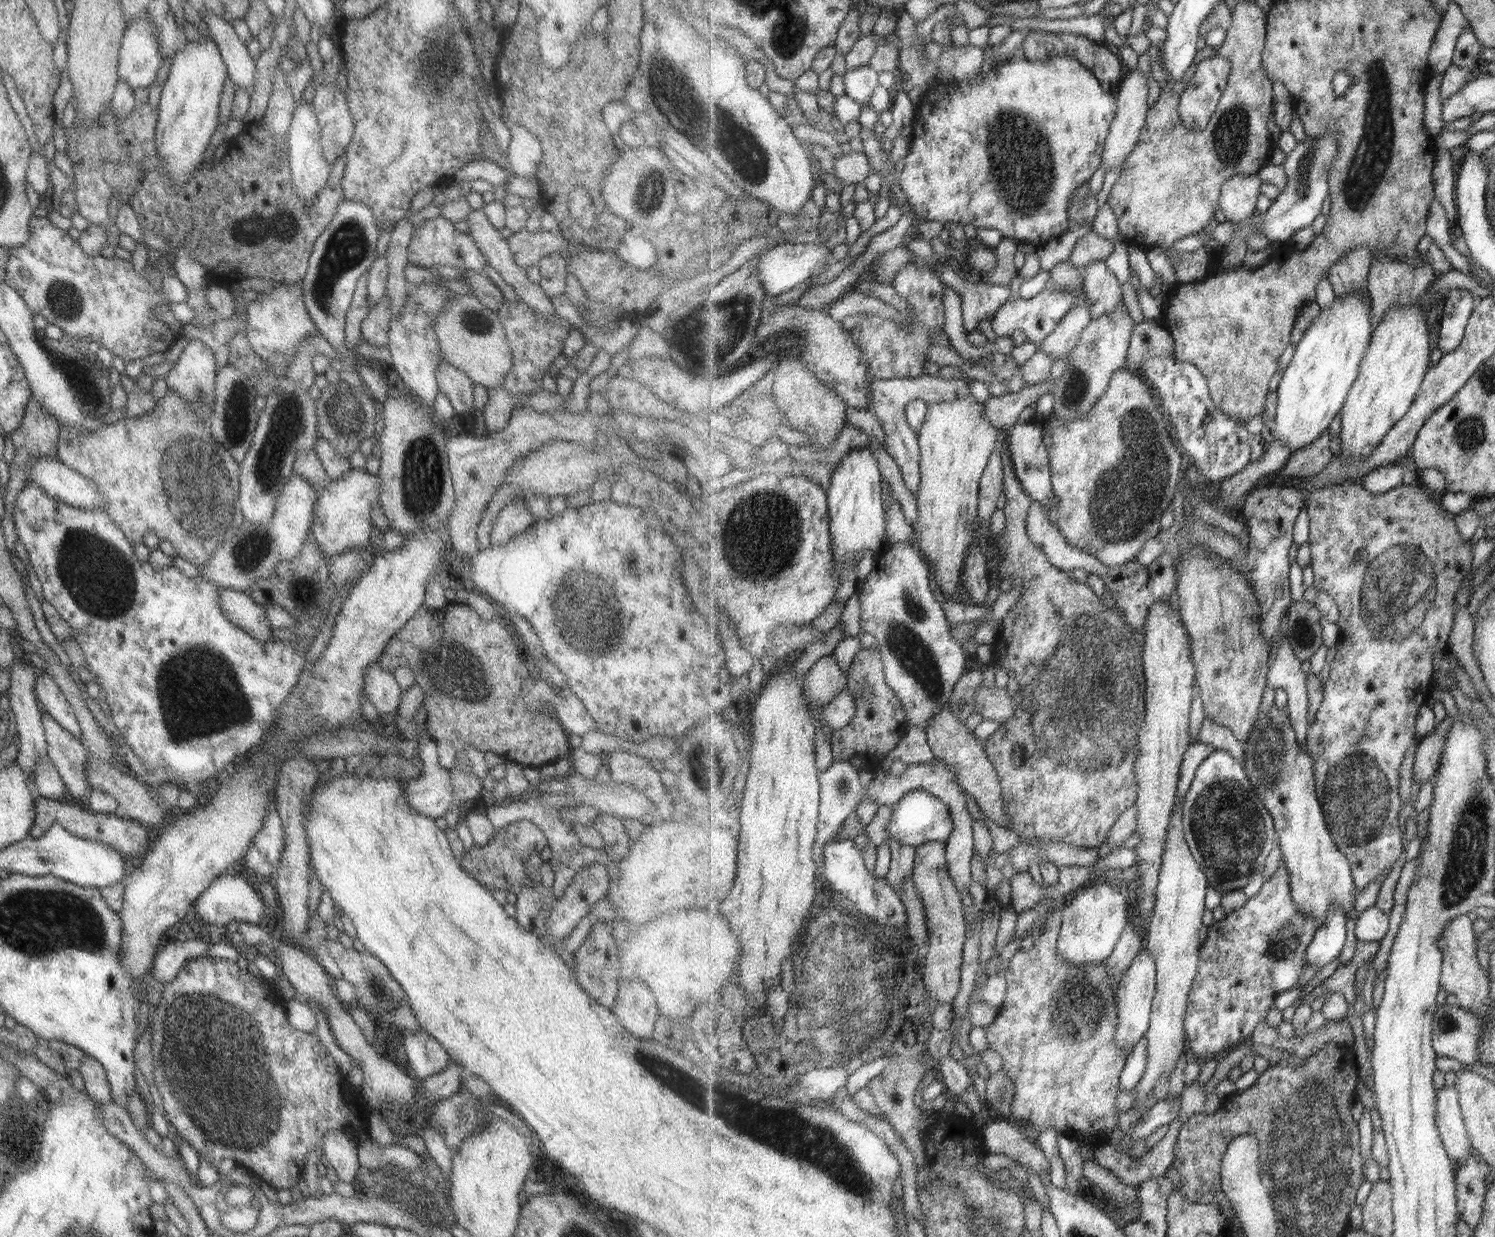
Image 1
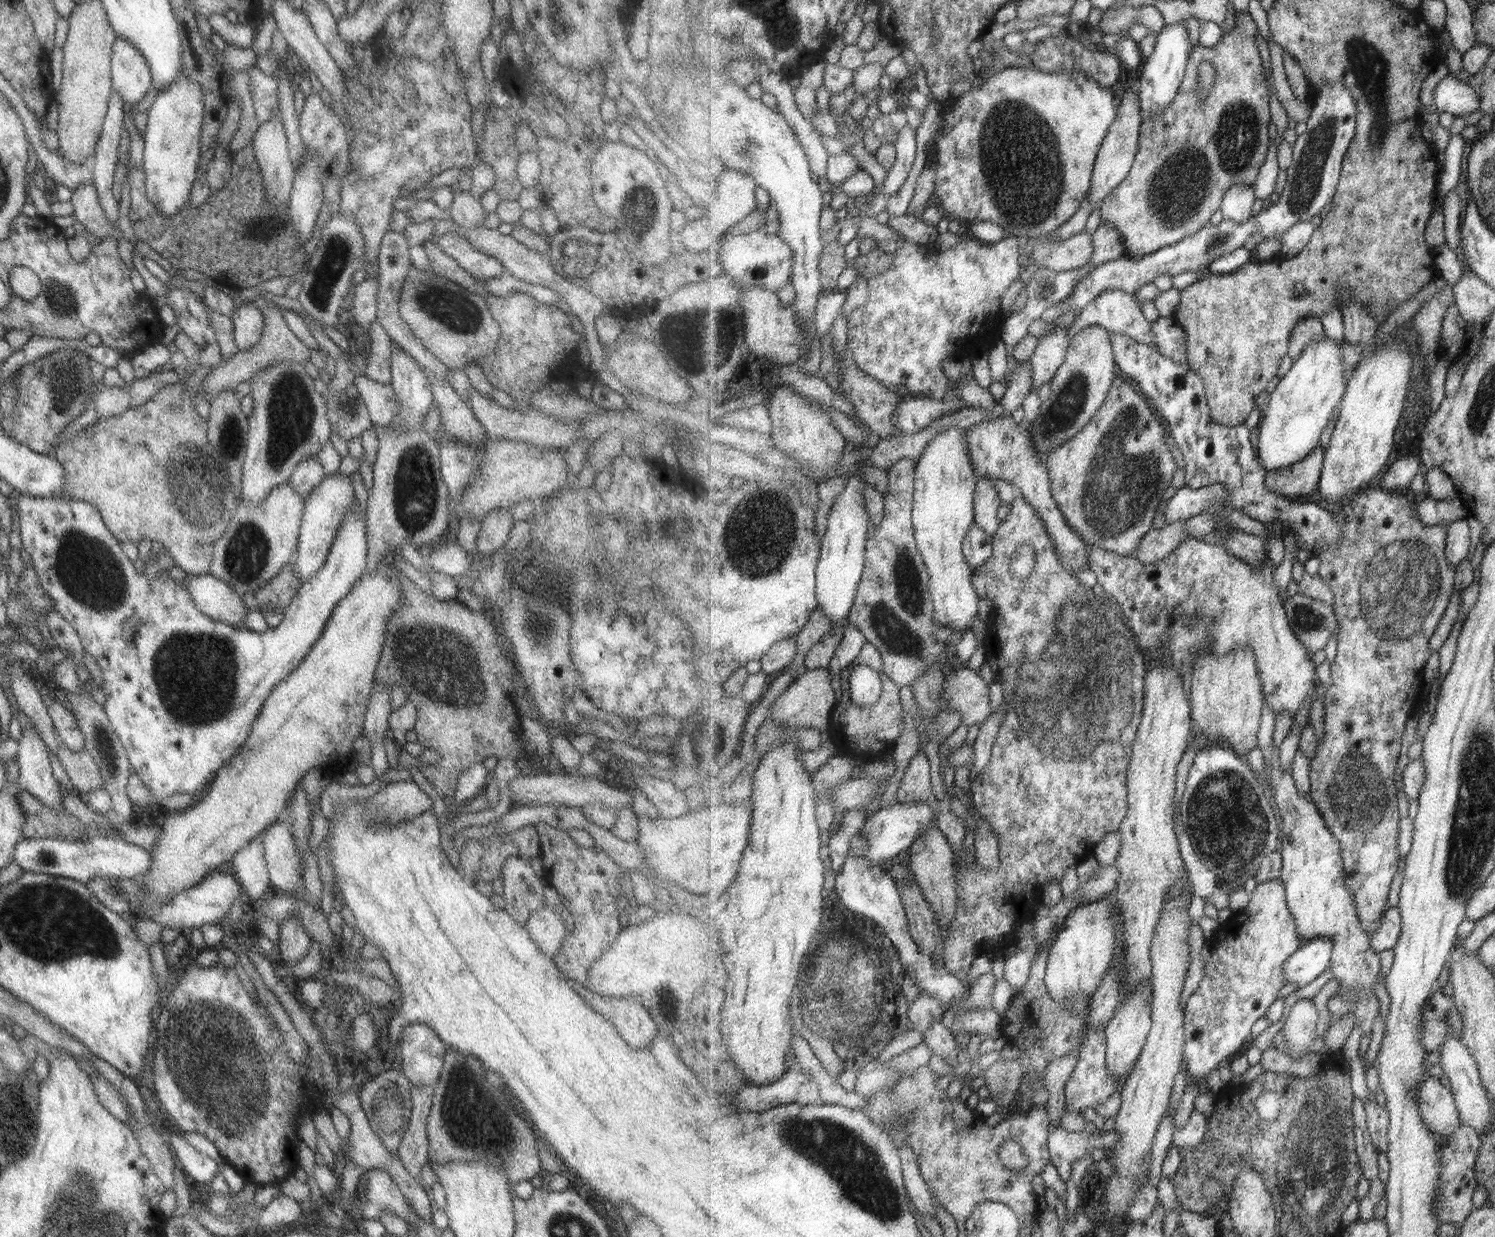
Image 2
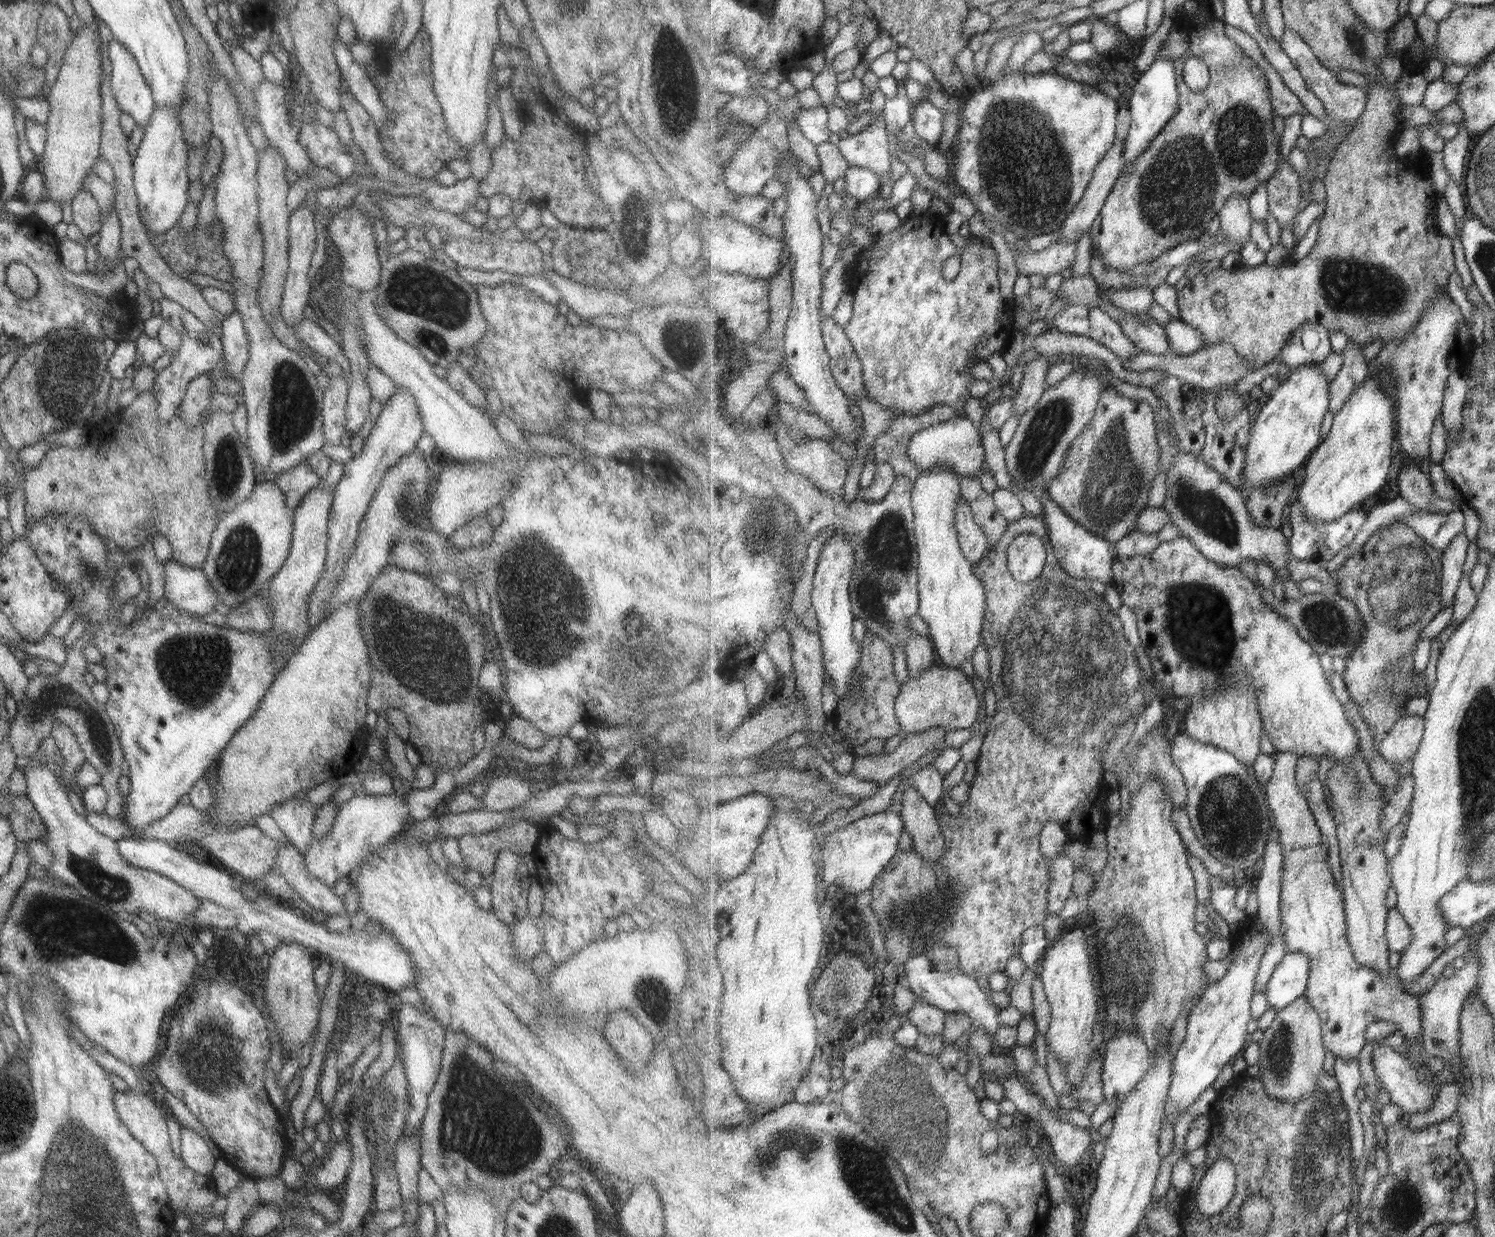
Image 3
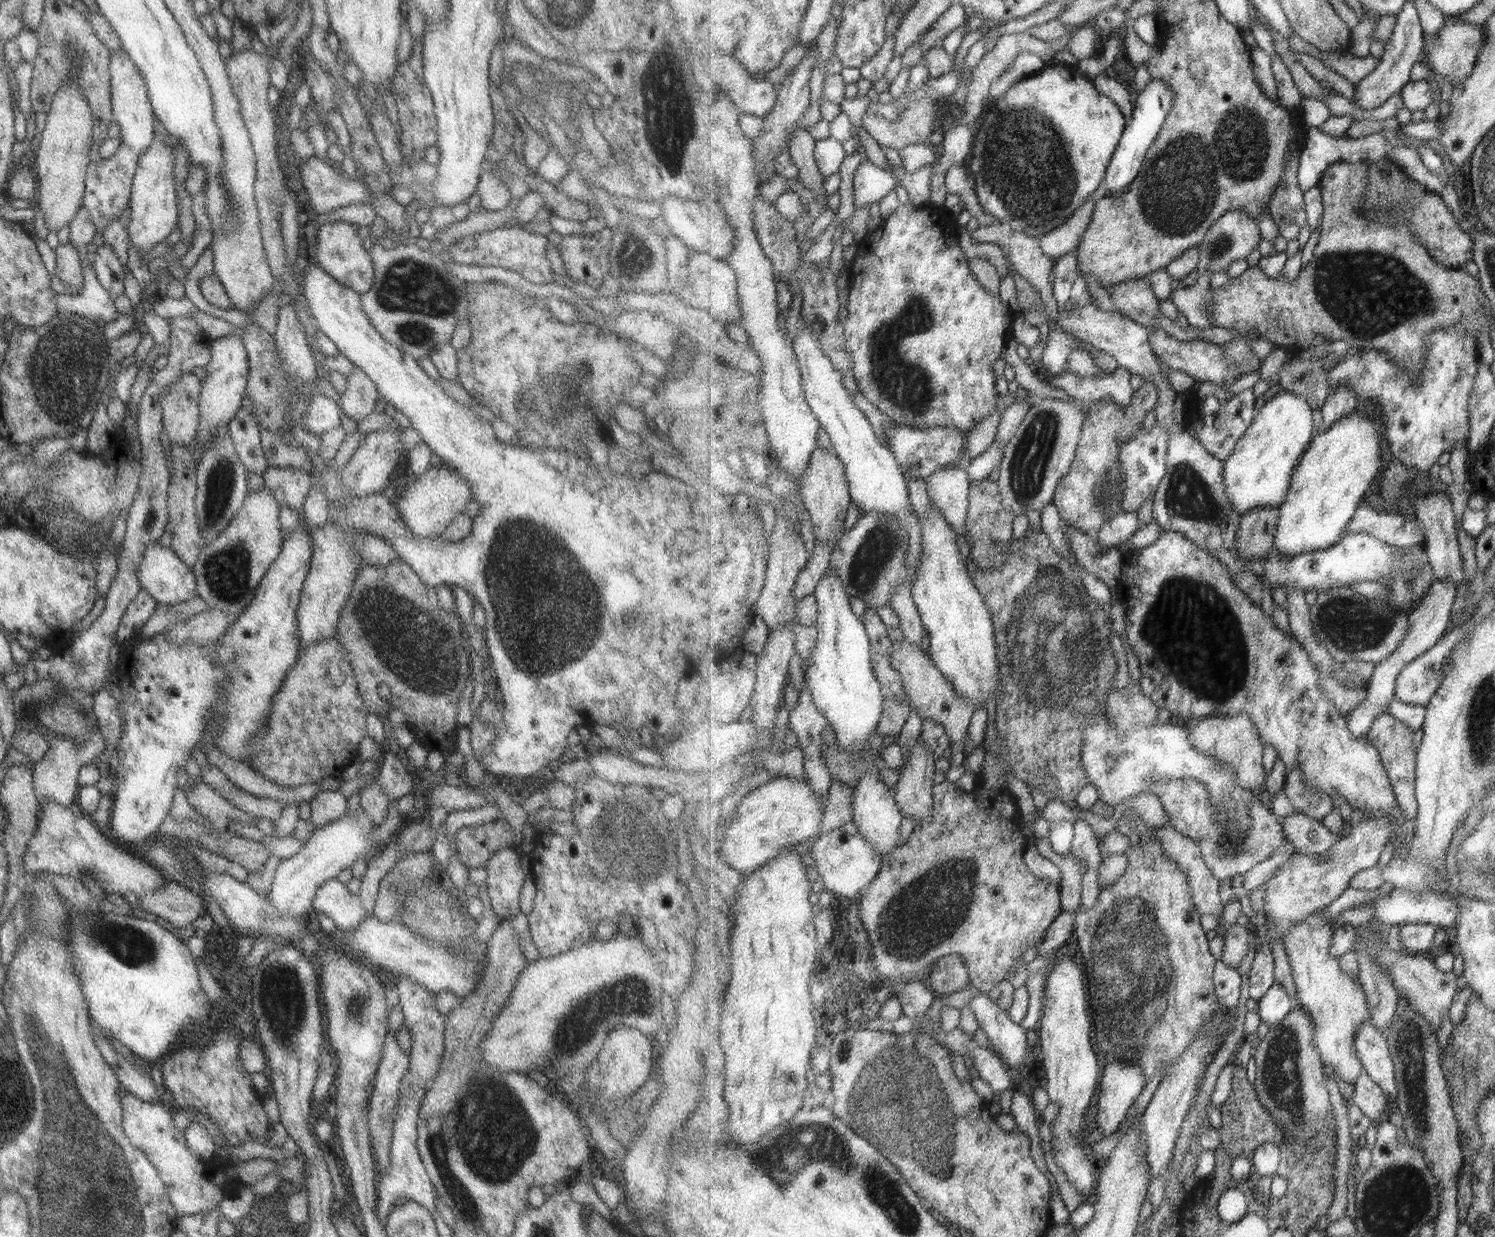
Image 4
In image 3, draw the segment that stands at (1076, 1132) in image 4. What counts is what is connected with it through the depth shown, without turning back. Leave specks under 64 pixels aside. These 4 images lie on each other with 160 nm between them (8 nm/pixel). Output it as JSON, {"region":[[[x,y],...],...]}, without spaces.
{"region":[[[1083,928],[1066,932],[1061,940],[1051,944],[1041,960],[1041,980],[1052,1012],[1046,1040],[1056,1059],[1066,1064],[1071,1088],[1079,1086],[1086,1079],[1086,1070],[1099,1051],[1092,1046],[1094,1026],[1099,1018],[1099,996],[1091,968],[1093,958],[1087,954],[1089,938],[1092,936]]]}

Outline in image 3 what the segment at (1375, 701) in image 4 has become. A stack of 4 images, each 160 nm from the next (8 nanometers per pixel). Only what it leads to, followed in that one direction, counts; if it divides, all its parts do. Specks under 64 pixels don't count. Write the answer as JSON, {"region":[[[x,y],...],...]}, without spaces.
{"region":[[[1465,533],[1457,535],[1453,542],[1442,553],[1442,606],[1454,606],[1456,594],[1464,576],[1464,568],[1468,559],[1471,540]]]}

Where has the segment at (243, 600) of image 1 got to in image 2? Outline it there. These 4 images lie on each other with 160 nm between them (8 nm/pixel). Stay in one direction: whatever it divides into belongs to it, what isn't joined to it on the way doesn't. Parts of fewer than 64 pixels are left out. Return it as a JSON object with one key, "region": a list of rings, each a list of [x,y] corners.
{"region":[[[208,572],[199,575],[187,575],[182,583],[197,610],[217,622],[243,628],[248,611],[241,598],[223,581]]]}

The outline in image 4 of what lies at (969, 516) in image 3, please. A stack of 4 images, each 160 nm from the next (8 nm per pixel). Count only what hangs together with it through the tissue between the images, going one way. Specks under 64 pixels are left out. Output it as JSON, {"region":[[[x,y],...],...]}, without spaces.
{"region":[[[959,466],[947,467],[935,472],[925,481],[928,484],[929,496],[935,502],[936,508],[942,512],[958,534],[966,535],[969,545],[973,547],[967,528],[972,483],[967,469]]]}

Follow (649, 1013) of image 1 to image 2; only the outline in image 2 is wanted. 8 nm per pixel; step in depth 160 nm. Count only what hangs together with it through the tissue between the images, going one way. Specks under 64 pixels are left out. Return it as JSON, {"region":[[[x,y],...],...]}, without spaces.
{"region":[[[587,992],[584,1001],[605,1020],[611,1022],[617,1034],[629,1047],[648,1047],[656,1038],[656,1024],[646,1008],[633,997],[603,998]]]}

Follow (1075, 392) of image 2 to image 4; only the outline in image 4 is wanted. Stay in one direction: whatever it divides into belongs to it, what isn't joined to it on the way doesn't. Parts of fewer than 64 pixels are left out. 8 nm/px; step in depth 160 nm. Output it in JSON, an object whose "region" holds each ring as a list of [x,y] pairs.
{"region":[[[1077,399],[1071,402],[1041,400],[1032,405],[1018,433],[1005,449],[997,481],[1004,505],[1013,512],[1024,514],[1026,510],[1040,510],[1054,502],[1059,483],[1078,457],[1078,444],[1087,415],[1083,412],[1084,405]]]}

